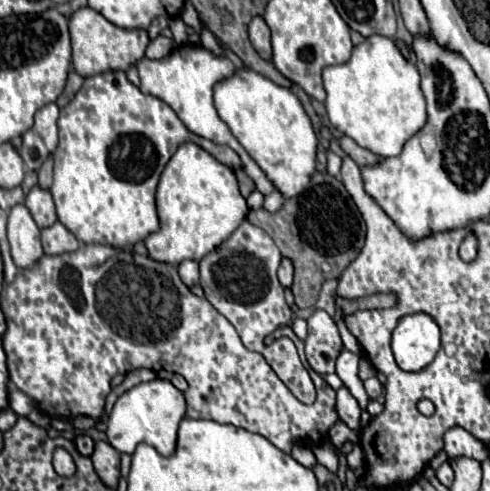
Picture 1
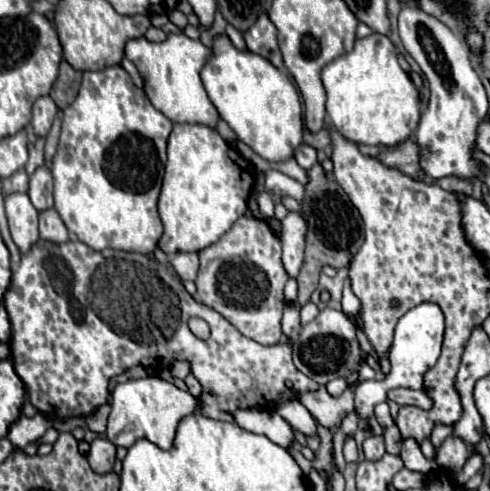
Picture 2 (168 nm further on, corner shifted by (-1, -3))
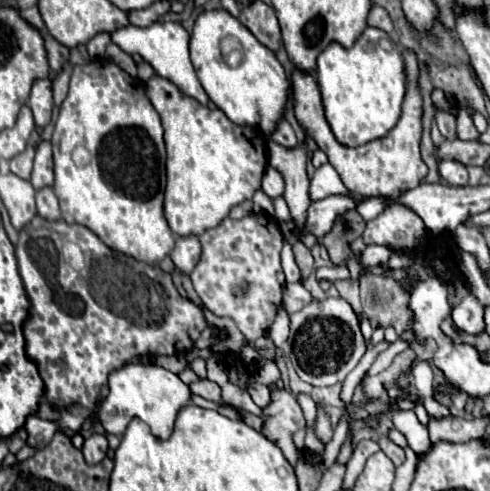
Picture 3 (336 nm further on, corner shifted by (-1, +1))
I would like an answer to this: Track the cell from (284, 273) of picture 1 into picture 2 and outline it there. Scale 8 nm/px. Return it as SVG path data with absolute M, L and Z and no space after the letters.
M288 212L282 220L282 264L290 278L298 276L298 270L304 260L304 234L306 224L298 212Z

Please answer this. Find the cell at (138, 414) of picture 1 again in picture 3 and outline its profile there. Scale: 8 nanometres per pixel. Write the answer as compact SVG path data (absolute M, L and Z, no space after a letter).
M140 362L124 364L122 368L110 372L108 388L110 392L102 402L98 420L108 434L116 434L116 436L124 434L132 418L140 418L150 426L156 438L166 440L172 434L176 414L180 412L180 408L190 404L190 388L178 378L178 374L164 370L162 366L156 364L140 364Z

